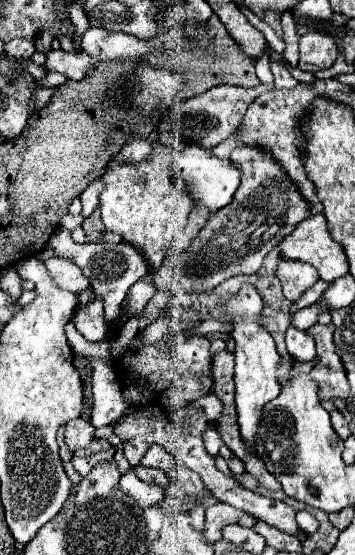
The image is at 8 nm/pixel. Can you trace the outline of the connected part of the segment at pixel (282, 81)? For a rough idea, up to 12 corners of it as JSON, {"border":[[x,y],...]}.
{"border":[[279,54],[271,62],[275,90],[289,90],[299,84],[283,70]]}

